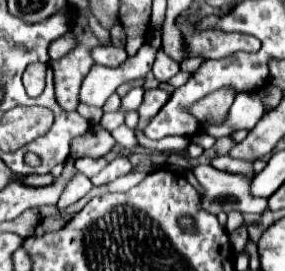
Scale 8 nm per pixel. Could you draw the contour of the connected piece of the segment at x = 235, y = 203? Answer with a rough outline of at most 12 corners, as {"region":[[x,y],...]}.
{"region":[[210,164],[192,172],[200,208],[262,214],[268,200],[250,196],[250,180]]}

